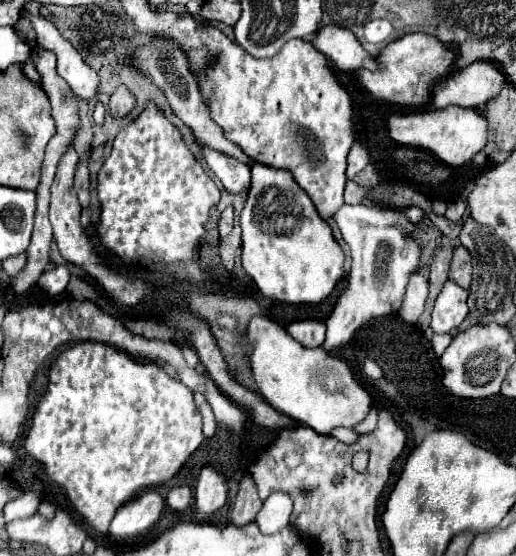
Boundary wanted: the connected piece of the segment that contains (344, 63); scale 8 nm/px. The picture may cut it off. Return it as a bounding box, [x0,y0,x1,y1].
[312,25,376,71]

